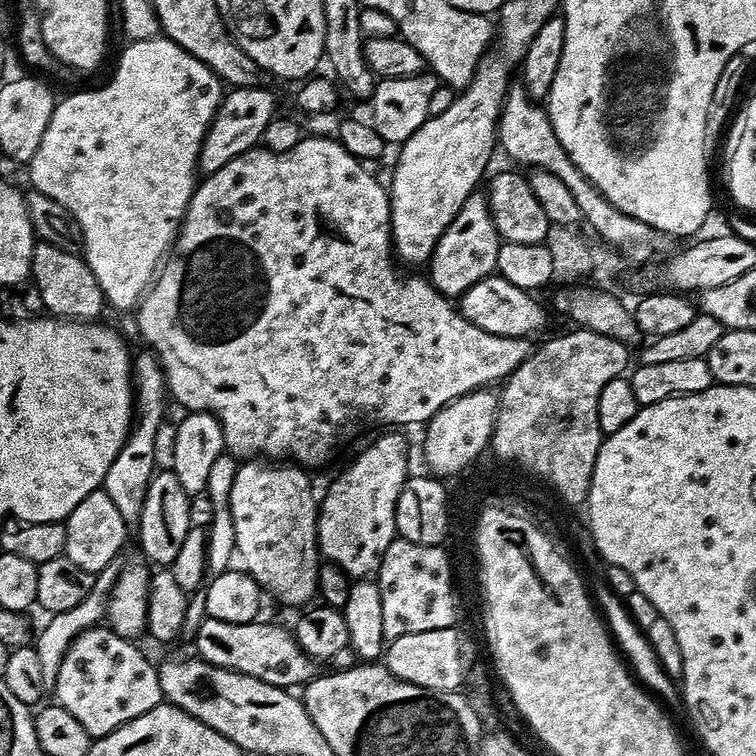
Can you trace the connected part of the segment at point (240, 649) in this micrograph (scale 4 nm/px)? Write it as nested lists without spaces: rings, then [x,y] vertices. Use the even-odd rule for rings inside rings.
[[[204,619],[194,641],[195,655],[219,668],[229,668],[247,676],[270,682],[270,686],[295,689],[303,686],[318,675],[317,661],[307,656],[298,646],[295,635],[280,624],[239,624],[238,622],[218,622]]]

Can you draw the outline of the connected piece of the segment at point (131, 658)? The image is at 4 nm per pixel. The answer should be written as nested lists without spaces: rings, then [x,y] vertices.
[[[111,627],[87,628],[82,634],[78,634],[78,638],[74,638],[74,642],[68,647],[62,658],[62,666],[58,666],[54,685],[55,703],[70,710],[70,714],[74,714],[74,718],[78,718],[78,722],[93,738],[110,734],[118,726],[138,718],[138,714],[146,714],[146,710],[150,710],[162,702],[160,683],[156,673],[157,665],[151,664],[134,645],[136,644],[131,639],[113,632]]]

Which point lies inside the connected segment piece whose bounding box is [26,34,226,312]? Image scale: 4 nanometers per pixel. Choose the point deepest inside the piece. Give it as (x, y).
(123, 158)

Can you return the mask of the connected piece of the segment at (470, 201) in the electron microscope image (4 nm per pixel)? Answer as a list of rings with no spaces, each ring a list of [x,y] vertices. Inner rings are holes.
[[[477,190],[470,198],[466,198],[454,222],[450,222],[442,238],[438,238],[426,265],[427,279],[432,281],[441,294],[449,298],[463,296],[466,290],[470,290],[470,286],[474,286],[474,282],[484,280],[496,272],[498,250],[502,241],[492,221],[489,197],[485,193],[483,196],[482,192]]]

